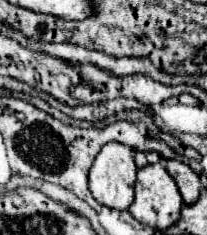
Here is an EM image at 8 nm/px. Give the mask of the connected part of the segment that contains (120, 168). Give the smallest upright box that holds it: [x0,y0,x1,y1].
[88,142,136,210]

